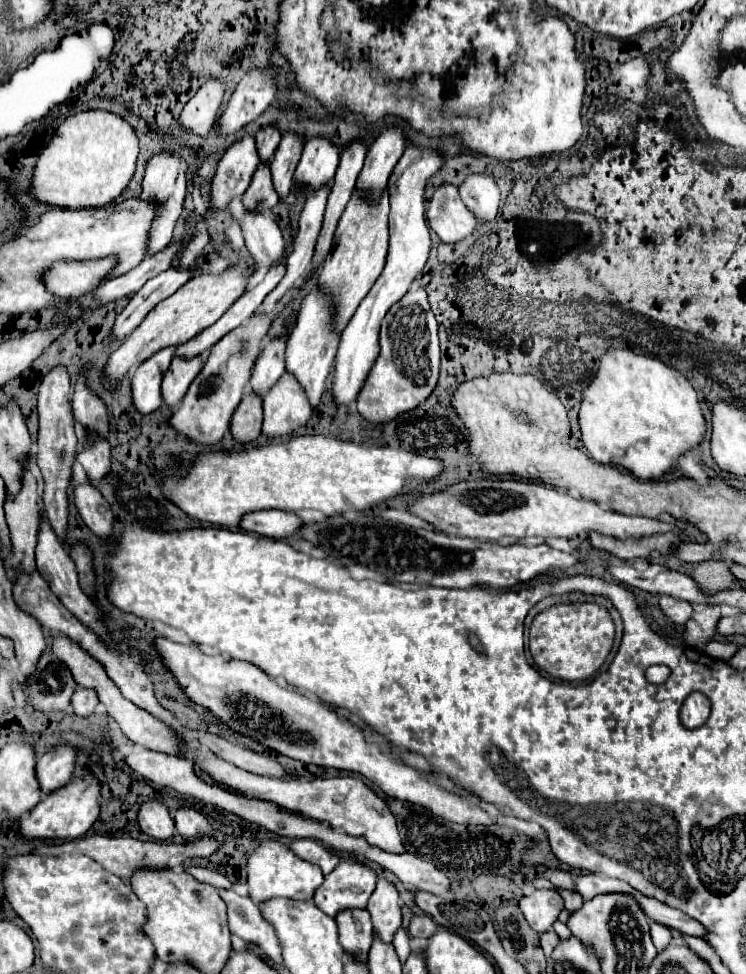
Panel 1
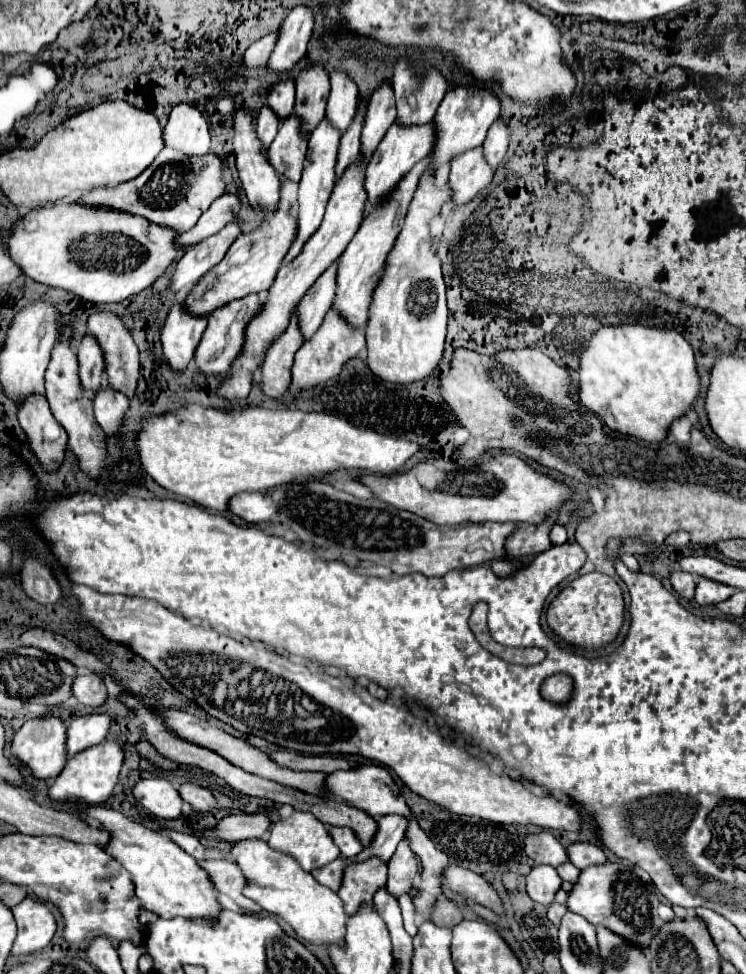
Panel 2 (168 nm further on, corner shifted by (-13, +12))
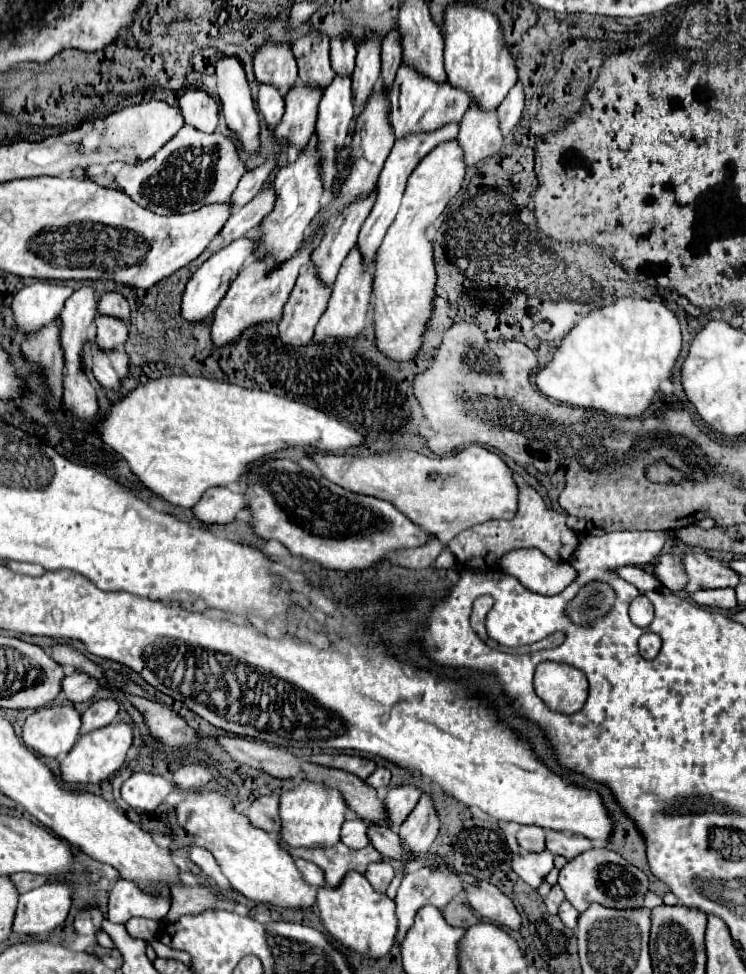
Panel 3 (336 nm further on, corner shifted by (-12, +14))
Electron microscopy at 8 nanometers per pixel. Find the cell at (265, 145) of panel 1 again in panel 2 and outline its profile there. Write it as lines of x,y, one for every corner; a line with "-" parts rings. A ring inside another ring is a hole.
283,79
271,85
267,93
267,103
281,119
289,117
293,113
295,103
295,83
291,79

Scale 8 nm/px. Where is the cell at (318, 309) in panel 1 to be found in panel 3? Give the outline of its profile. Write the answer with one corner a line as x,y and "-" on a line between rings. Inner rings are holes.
446,125
446,129
438,129
438,131
434,131
434,133
422,133
422,135
414,135
414,137
404,137
404,141
396,141
396,143
394,143
392,153
388,155
388,159
386,159
386,163
384,163
384,169
380,171
380,177
378,177
374,207
372,207
372,211
370,211
368,219
364,221
364,225
362,225
362,229
360,229
360,235
358,235
358,249
360,249
360,255
362,255
364,267
374,263
378,245
382,243
382,239
384,239
388,227
392,225
392,221
394,221
394,217
396,217
396,213
398,213
398,209
400,209
400,201
402,201
402,195
404,195
406,181
408,181
410,173
416,169
416,165
418,165
434,147
438,147
440,143
452,141
456,135
458,135
458,125

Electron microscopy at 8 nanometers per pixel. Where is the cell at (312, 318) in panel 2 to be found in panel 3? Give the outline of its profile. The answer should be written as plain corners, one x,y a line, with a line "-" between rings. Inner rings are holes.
374,193
358,201
358,205
350,205
346,213
342,213
326,231
322,241
314,247
310,259
316,269
316,277
324,285
332,285
342,261
350,253
350,249
356,245
358,229
362,227
362,221
366,219
366,213
370,213
370,205
374,203

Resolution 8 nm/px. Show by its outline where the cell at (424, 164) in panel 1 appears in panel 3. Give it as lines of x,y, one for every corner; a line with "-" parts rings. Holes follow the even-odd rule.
462,3
446,7
444,17
446,17
444,63
446,63
448,83
456,89
466,91
468,97
482,111
494,111
518,81
514,59
504,47
498,19
490,11

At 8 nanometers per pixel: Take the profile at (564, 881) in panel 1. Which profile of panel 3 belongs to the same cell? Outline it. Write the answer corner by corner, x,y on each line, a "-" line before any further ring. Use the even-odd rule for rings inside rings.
522,825
516,839
524,853
542,853
546,849
546,835
542,827

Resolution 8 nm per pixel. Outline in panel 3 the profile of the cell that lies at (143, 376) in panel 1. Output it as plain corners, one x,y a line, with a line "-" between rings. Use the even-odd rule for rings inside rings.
246,235
246,237
240,237
238,241
232,241
226,249
220,249
210,259
206,259
202,263
202,267
198,267
196,273
192,273
192,277
186,283
186,289
182,295
182,305
180,305
182,319
186,319
188,323
206,321
214,313
218,301
222,299
222,293
226,293
226,289
230,287
230,281
234,281
240,267
252,255
254,255
254,241
250,241
250,235

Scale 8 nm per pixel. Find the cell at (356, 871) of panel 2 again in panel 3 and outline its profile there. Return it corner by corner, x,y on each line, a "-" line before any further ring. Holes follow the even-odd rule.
342,843
334,845
334,849
288,849
288,851
294,857
314,861
318,867
322,867
326,873
326,883
332,889
336,889
348,873
356,871
364,875
370,863
384,861
384,857
372,845
360,851
350,849

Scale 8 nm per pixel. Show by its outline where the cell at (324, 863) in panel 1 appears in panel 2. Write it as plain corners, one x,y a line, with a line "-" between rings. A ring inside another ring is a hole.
329,827
329,831
331,831
337,847
341,849
343,857
355,857
355,855
359,855
359,851
365,849
365,847
359,843
357,835
355,835
349,827

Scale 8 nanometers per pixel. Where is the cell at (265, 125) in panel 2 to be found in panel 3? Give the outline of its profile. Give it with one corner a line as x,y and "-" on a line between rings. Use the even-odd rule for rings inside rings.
260,85
258,109
260,109
264,121
274,129
280,123
282,115
284,115
284,99
282,99
282,93
278,89
274,89
272,85

